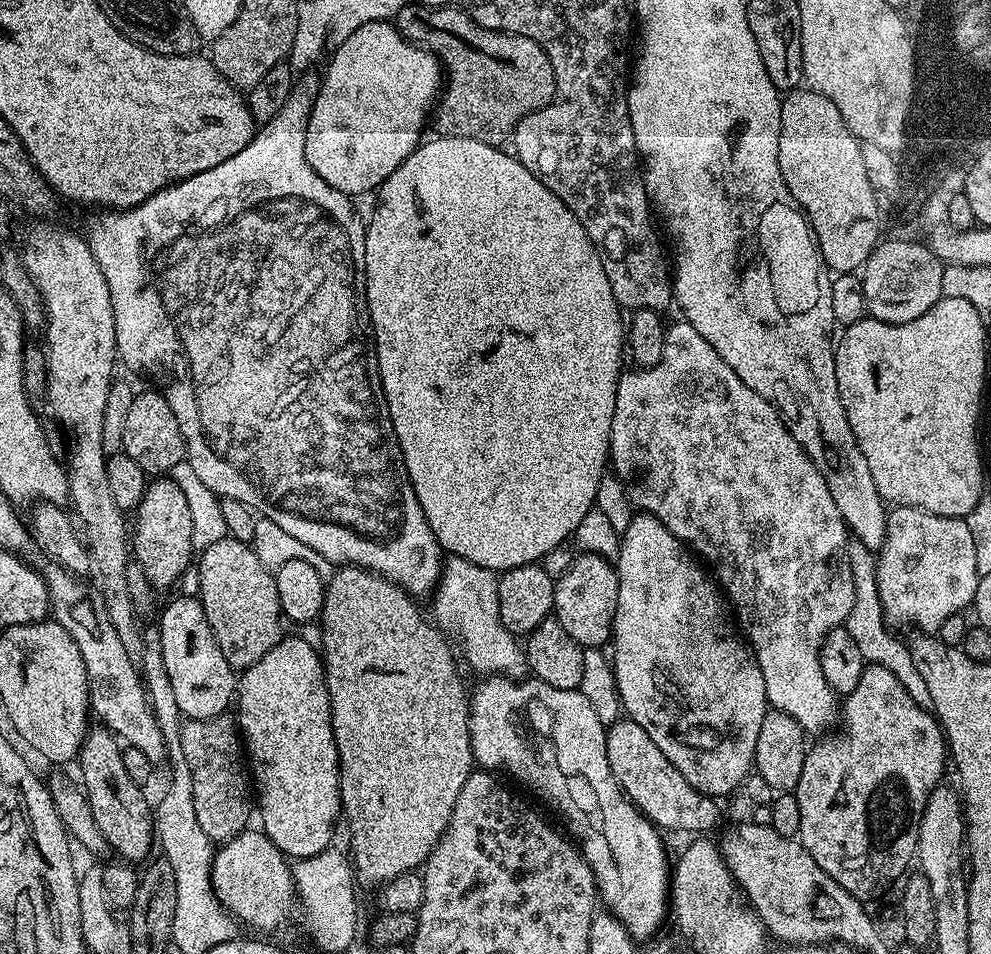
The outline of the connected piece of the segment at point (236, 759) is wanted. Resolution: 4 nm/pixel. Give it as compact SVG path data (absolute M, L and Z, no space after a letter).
M223 714L209 720L185 719L180 726L178 752L189 762L195 813L203 833L212 842L232 840L239 832L245 831L249 827L248 815L254 812L250 780L242 759L242 736L238 731L237 717L230 715Z

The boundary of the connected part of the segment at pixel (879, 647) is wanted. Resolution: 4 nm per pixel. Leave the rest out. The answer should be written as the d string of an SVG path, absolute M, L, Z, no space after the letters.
M853 539L848 546L850 554L850 570L854 574L854 606L850 609L850 614L846 621L846 627L850 638L858 645L858 650L862 650L862 658L868 664L886 666L902 686L906 686L906 694L914 698L914 702L921 704L923 708L932 708L930 689L926 686L918 666L914 666L914 658L910 658L910 650L907 643L896 636L891 636L888 619L884 617L882 610L882 600L878 598L878 584L876 582L876 557L877 553L871 552L862 542Z

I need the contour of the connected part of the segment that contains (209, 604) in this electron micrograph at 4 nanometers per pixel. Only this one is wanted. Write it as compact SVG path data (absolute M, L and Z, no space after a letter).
M223 539L214 541L201 556L199 553L200 591L198 591L198 597L205 608L206 618L209 620L214 638L217 639L218 647L222 650L226 662L234 670L243 670L254 662L258 662L262 654L270 654L270 650L282 639L282 631L280 632L282 613L275 575L258 560L251 546L243 544L241 540Z

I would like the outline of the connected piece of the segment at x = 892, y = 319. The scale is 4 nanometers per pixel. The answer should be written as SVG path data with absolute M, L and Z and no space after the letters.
M884 238L877 243L875 250L868 255L862 269L862 299L868 307L867 315L873 320L881 320L887 324L905 324L914 322L914 318L922 318L930 306L934 306L944 295L942 290L942 274L945 267L943 260L938 259L927 243L920 244L919 239L912 241L894 241Z

